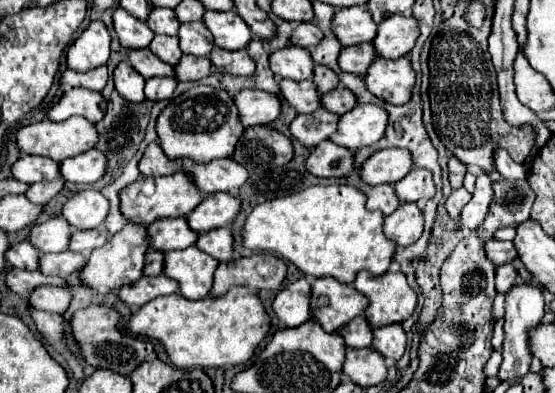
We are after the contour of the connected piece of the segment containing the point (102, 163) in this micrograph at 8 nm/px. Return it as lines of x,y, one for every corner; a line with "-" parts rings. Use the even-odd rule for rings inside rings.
96,148
60,162
60,174
66,182
94,184
106,172
106,156

